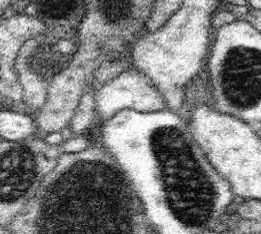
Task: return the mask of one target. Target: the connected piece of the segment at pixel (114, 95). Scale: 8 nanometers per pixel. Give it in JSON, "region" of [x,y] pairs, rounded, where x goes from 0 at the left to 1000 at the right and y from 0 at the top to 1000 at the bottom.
{"region":[[[513,278],[475,295],[460,321],[414,342],[414,355],[368,393],[368,517],[356,568],[375,534],[452,474],[513,466],[536,479],[582,479],[628,466],[632,432],[613,389],[582,368],[582,342]]]}

